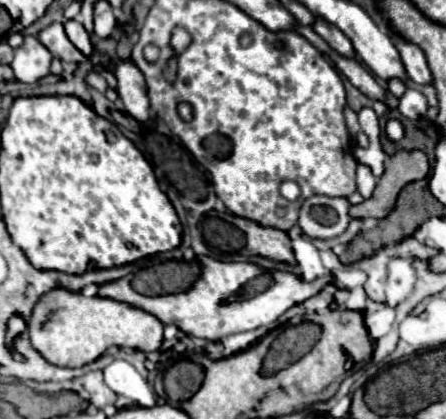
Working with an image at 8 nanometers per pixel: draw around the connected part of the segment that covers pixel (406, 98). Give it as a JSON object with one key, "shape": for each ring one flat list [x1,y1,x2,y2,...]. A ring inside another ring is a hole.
{"shape":[[407,90,403,96,401,96,401,100,399,100,399,106,397,106,397,110,405,116,405,118,409,118,409,120,419,120,419,118,423,118,425,114,427,114,427,100,425,100,425,96,421,94,421,92,417,92,417,90]]}

